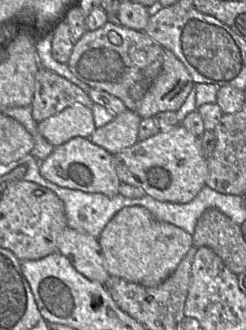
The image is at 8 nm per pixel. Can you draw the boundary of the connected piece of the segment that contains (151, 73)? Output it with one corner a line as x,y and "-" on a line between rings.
107,22
94,31
87,30
74,44
67,62
70,71
91,88
119,98
132,111
137,111
145,93
159,75
164,48
144,31
135,31

